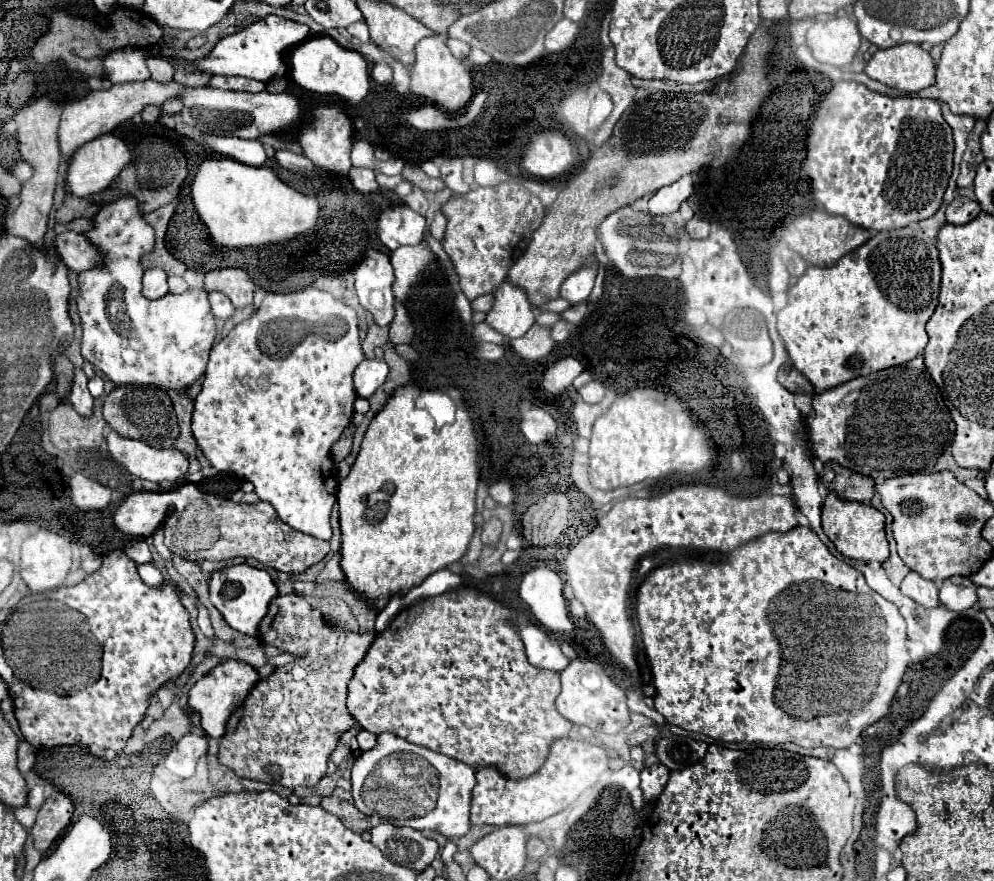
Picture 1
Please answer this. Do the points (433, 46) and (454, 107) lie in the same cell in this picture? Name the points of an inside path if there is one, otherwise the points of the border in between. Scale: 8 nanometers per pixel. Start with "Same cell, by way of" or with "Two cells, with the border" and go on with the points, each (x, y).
Same cell, by way of (445, 96)

